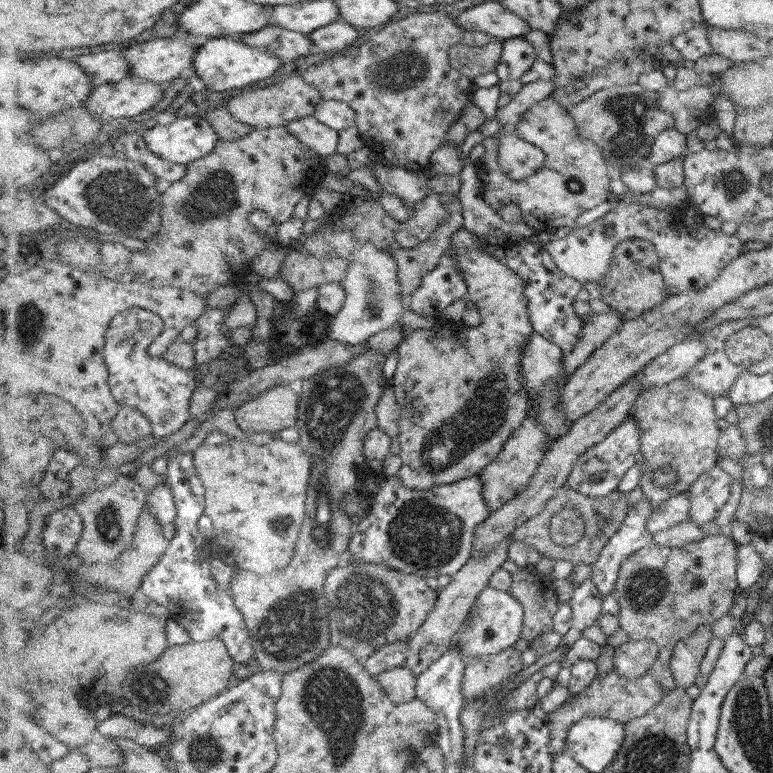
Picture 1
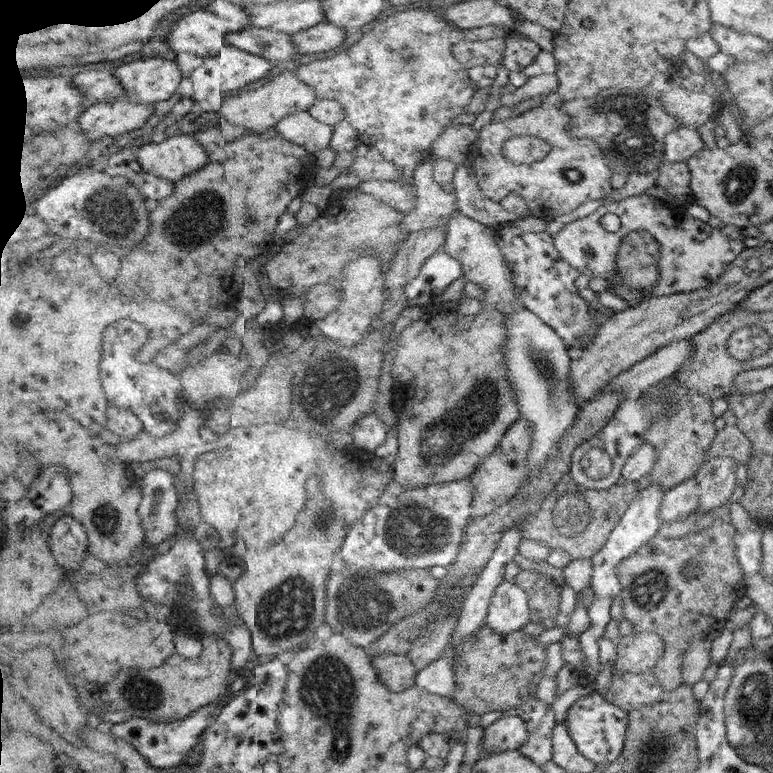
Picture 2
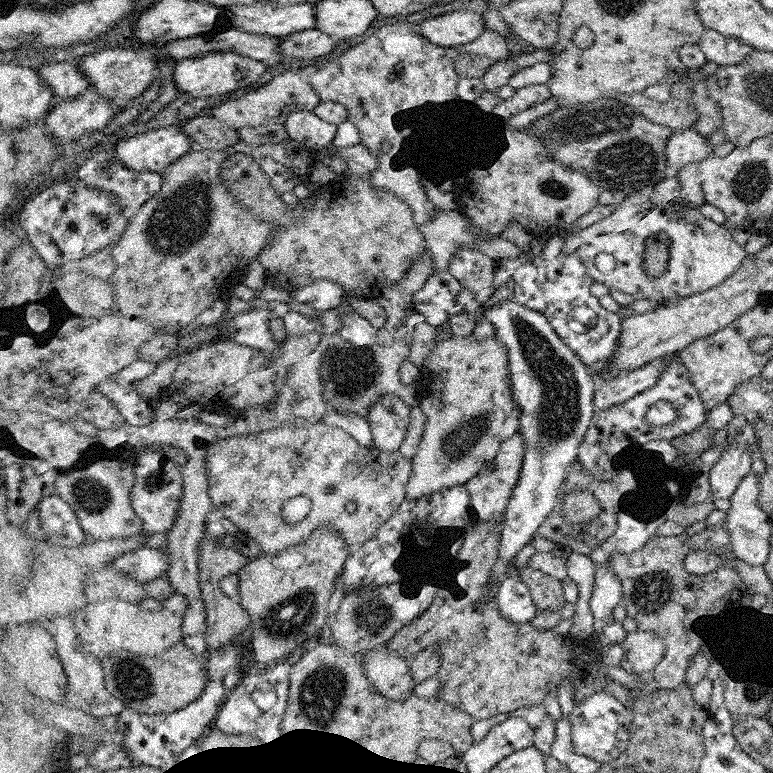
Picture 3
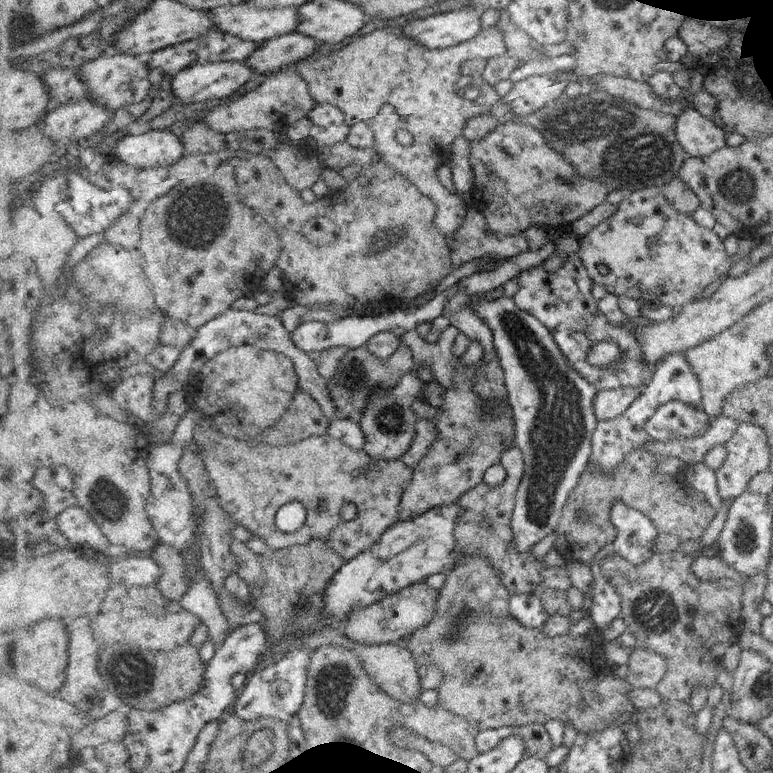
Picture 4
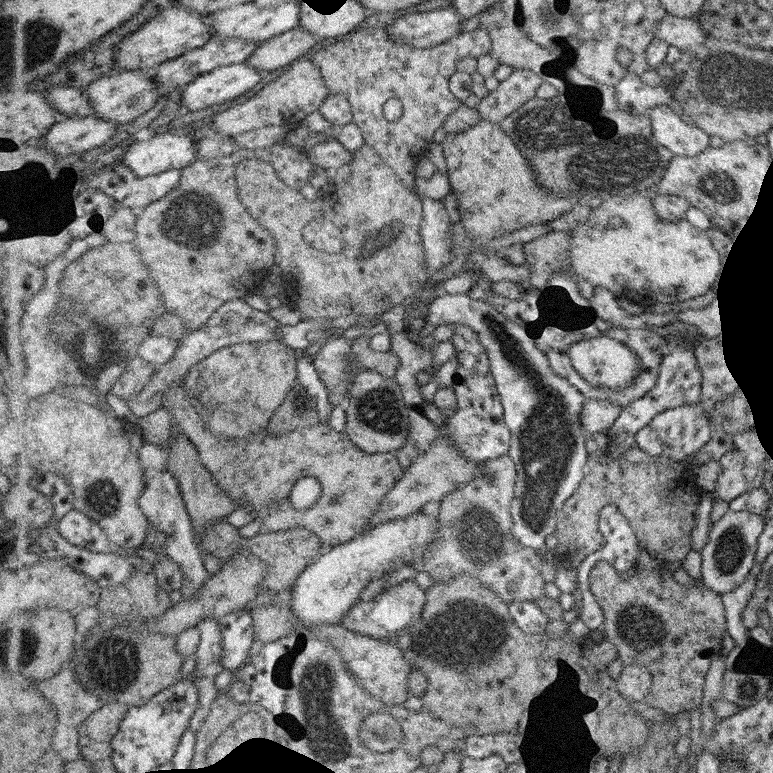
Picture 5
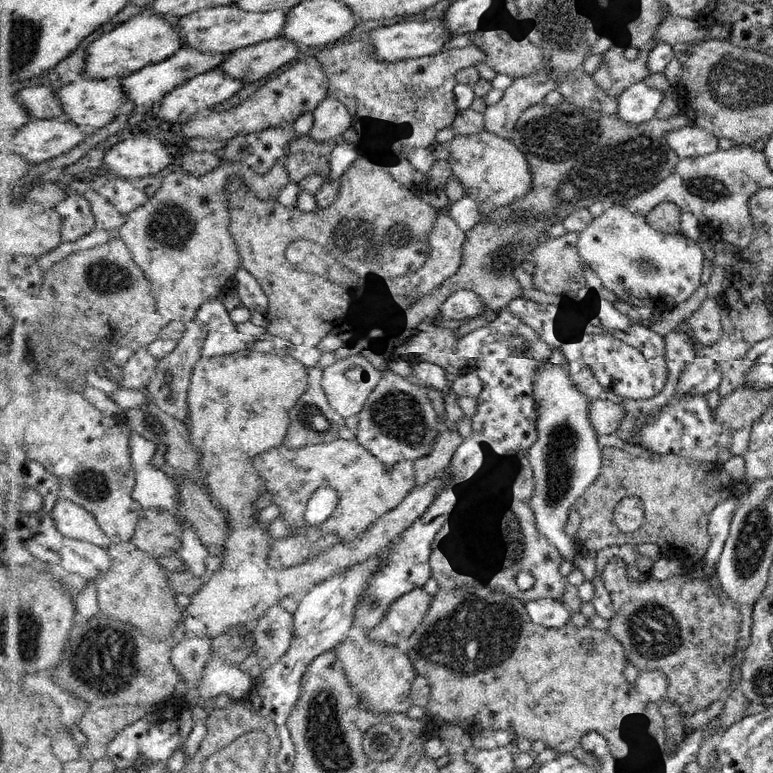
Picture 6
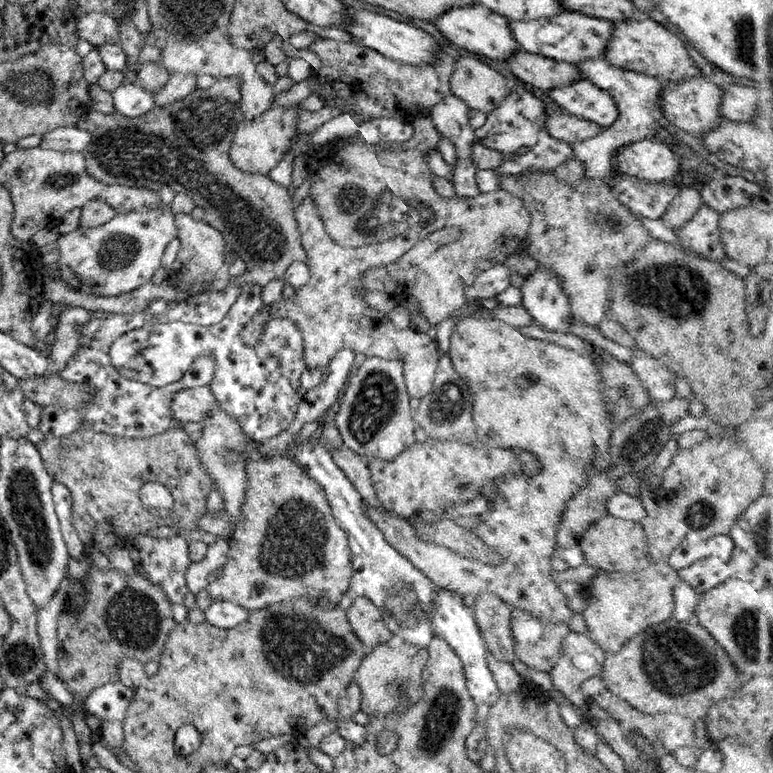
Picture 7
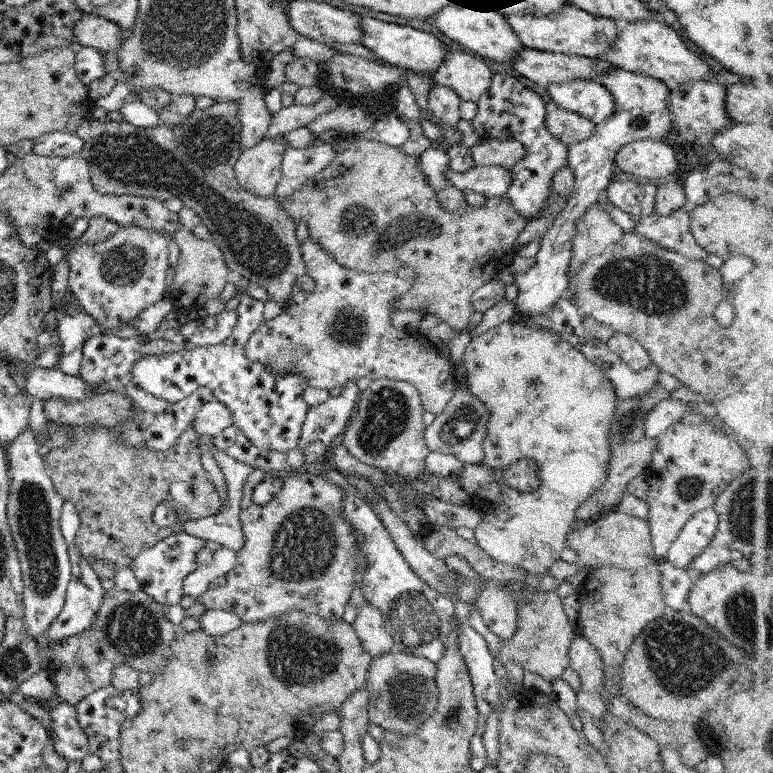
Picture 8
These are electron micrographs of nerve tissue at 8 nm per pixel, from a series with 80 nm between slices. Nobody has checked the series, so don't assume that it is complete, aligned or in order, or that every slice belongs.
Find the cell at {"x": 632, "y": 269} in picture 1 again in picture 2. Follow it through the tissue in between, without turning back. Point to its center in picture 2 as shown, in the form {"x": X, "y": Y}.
{"x": 640, "y": 252}

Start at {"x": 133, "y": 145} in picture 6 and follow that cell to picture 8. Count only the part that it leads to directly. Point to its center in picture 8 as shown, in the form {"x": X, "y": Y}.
{"x": 646, "y": 160}

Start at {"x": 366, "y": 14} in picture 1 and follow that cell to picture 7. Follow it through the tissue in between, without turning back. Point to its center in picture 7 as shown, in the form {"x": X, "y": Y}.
{"x": 477, "y": 30}

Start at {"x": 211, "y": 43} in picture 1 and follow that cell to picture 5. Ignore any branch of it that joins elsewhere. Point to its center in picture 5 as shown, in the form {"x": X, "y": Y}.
{"x": 223, "y": 85}

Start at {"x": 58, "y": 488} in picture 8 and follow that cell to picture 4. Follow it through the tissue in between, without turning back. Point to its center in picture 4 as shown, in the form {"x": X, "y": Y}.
{"x": 676, "y": 509}

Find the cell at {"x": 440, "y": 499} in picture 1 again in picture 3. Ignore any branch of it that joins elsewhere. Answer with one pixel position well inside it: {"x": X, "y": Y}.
{"x": 425, "y": 534}

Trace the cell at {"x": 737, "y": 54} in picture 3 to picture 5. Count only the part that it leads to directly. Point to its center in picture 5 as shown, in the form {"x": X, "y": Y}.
{"x": 684, "y": 34}

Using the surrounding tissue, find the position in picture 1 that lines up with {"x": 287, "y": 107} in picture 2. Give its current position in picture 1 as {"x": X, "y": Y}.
{"x": 295, "y": 107}

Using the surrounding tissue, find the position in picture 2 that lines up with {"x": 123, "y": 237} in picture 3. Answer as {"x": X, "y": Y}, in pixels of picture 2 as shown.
{"x": 128, "y": 231}

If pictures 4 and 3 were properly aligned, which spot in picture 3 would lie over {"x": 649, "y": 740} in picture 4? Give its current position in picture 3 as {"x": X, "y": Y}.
{"x": 648, "y": 726}

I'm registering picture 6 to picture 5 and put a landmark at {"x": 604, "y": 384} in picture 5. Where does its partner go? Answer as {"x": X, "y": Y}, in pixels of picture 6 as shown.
{"x": 621, "y": 382}

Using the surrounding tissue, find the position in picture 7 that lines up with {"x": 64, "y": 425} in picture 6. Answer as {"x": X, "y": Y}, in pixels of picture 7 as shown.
{"x": 729, "y": 460}

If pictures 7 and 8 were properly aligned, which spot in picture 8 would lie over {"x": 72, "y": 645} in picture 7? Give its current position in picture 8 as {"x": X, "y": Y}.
{"x": 67, "y": 653}

